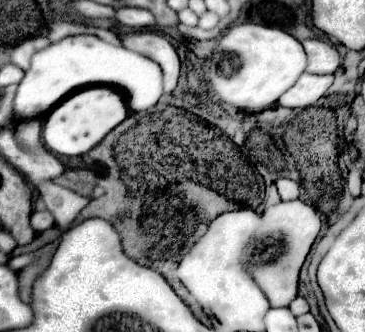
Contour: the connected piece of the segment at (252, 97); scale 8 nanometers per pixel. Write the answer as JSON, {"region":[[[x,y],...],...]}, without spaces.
{"region":[[[231,24],[217,42],[211,58],[209,84],[215,96],[245,112],[263,112],[273,108],[283,92],[287,92],[305,72],[307,56],[299,40],[277,26],[263,24]]]}

